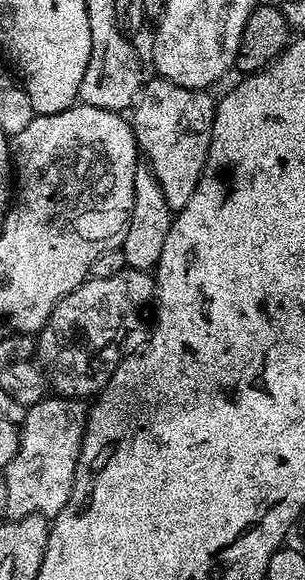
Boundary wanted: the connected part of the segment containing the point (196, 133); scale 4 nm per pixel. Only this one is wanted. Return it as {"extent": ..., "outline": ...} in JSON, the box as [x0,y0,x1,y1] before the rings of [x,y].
{"extent":[131,78,215,212],"outline":[[[150,78],[150,82],[148,79],[142,85],[137,101],[131,107],[131,125],[138,151],[144,161],[145,158],[149,161],[146,163],[155,180],[159,180],[163,200],[167,200],[170,211],[176,212],[191,200],[205,167],[211,144],[215,98],[203,90],[171,84],[166,78]]]}

